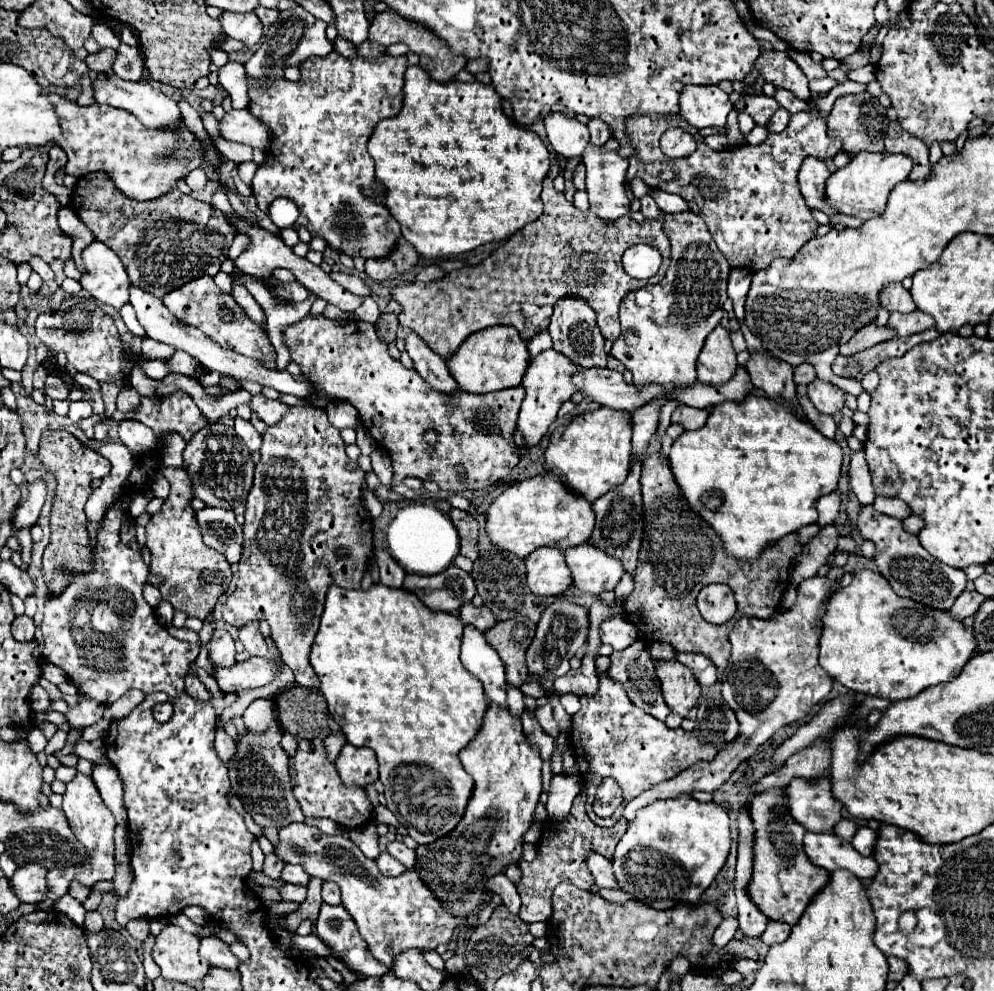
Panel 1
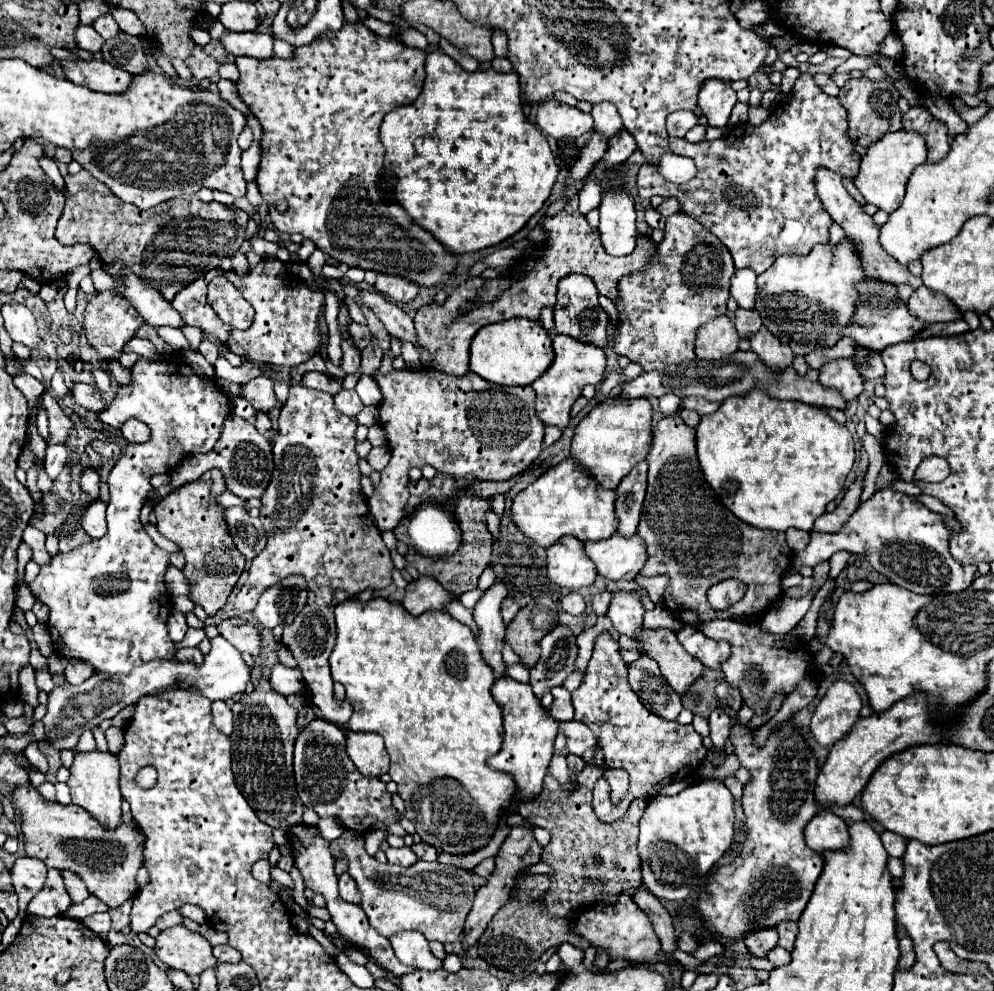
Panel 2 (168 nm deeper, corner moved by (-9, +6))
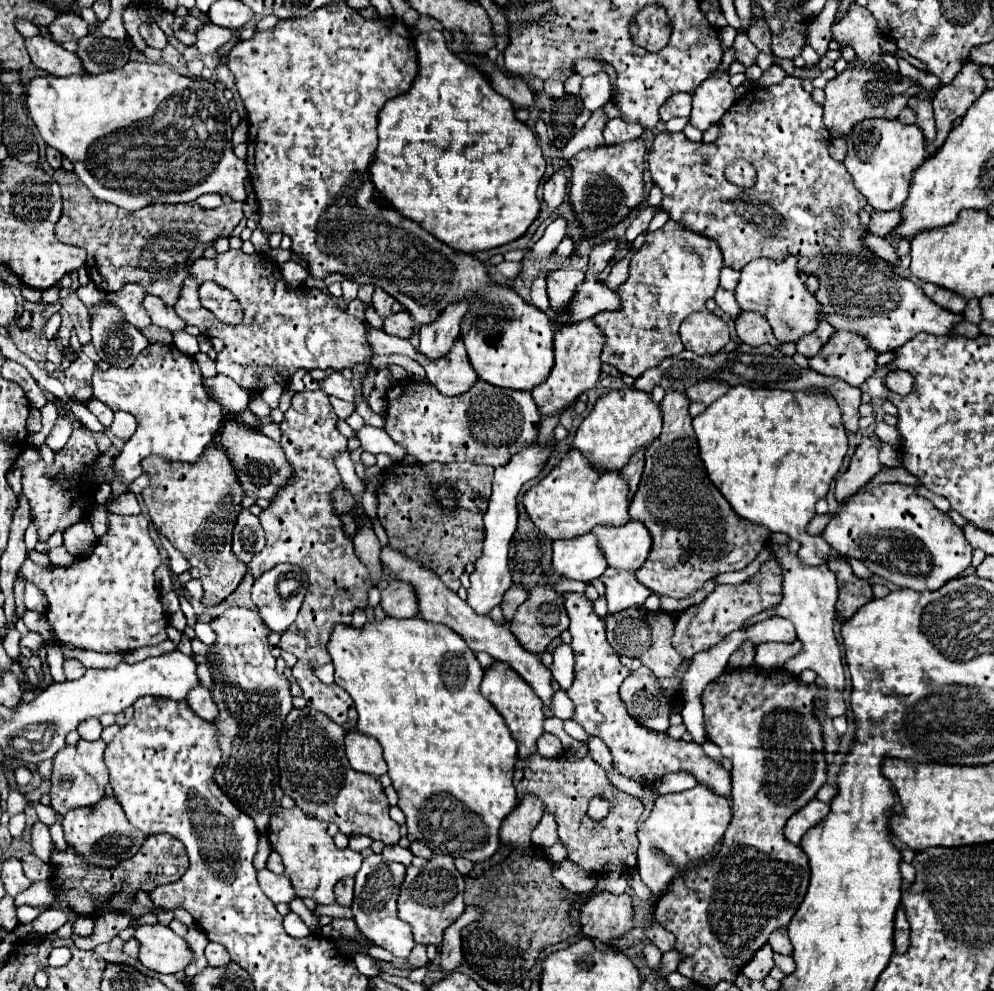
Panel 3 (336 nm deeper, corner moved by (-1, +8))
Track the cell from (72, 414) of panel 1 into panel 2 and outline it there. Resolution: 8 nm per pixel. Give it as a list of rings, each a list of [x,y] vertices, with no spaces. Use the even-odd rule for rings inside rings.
[[[180,355],[162,357],[162,359],[144,359],[138,357],[132,367],[132,383],[118,385],[108,411],[100,415],[100,420],[119,429],[121,425],[134,417],[144,421],[152,437],[142,445],[128,445],[126,453],[118,459],[114,469],[108,475],[110,487],[110,505],[106,509],[108,533],[102,539],[92,539],[86,545],[58,553],[50,559],[48,565],[40,567],[38,577],[30,583],[30,591],[36,599],[40,599],[50,609],[48,631],[54,641],[58,655],[66,659],[78,659],[90,663],[96,671],[104,673],[128,673],[132,667],[148,663],[152,659],[174,657],[174,643],[166,629],[166,619],[172,611],[170,593],[164,583],[164,571],[170,565],[168,551],[162,551],[146,533],[140,523],[140,509],[146,503],[148,491],[152,489],[150,477],[158,471],[172,471],[186,455],[192,453],[210,453],[216,441],[222,435],[224,419],[230,415],[230,399],[228,395],[214,383],[204,377],[198,377],[194,369]]]

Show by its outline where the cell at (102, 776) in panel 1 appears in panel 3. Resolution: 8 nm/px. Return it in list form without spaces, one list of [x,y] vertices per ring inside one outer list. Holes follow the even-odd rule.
[[[86,719],[78,725],[78,733],[82,739],[88,739],[88,741],[96,741],[100,739],[100,733],[102,733],[102,725],[98,719]]]

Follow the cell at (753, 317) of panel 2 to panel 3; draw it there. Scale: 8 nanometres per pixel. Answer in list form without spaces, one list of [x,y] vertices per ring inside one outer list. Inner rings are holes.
[[[718,287],[718,291],[716,291],[716,295],[714,295],[714,299],[716,299],[716,303],[718,303],[718,307],[730,317],[730,319],[738,319],[738,315],[740,315],[740,305],[736,303],[736,299],[734,299],[734,293],[732,291],[726,291],[726,289],[722,289],[722,287]]]

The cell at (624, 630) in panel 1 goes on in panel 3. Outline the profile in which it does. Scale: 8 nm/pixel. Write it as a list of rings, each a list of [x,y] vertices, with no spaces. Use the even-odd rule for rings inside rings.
[[[606,569],[600,577],[606,587],[606,601],[608,601],[608,613],[618,613],[630,607],[642,607],[646,597],[650,595],[650,589],[636,581],[634,573]]]

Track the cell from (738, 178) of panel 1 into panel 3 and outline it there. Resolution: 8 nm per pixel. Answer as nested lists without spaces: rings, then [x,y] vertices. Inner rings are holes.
[[[790,75],[778,85],[754,87],[736,101],[724,115],[722,131],[714,143],[692,143],[684,133],[658,133],[648,153],[648,167],[654,185],[662,189],[662,209],[686,229],[712,237],[722,249],[724,265],[736,271],[742,271],[746,263],[758,257],[780,261],[786,253],[794,253],[800,259],[800,271],[820,277],[816,297],[824,305],[822,317],[836,331],[856,331],[876,351],[894,351],[918,333],[948,335],[962,321],[962,315],[954,315],[932,303],[920,287],[900,277],[894,267],[876,259],[862,245],[860,237],[866,227],[860,225],[858,211],[866,207],[866,199],[854,187],[844,163],[830,157],[830,133],[824,127],[822,115],[822,105],[802,89],[802,79]],[[736,159],[754,165],[756,181],[752,187],[738,187],[726,179],[724,169]]]

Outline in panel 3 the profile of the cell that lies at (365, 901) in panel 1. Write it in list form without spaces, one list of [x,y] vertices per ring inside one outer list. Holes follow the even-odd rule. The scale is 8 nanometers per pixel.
[[[436,855],[422,867],[410,865],[398,897],[398,915],[410,923],[414,941],[422,945],[440,945],[444,929],[456,921],[464,911],[464,875],[456,871],[452,855]],[[436,903],[436,905],[428,905]]]

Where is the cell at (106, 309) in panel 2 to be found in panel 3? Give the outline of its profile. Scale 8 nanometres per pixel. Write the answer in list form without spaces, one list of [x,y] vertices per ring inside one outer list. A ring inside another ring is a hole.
[[[132,283],[132,285],[124,285],[116,293],[106,293],[106,303],[120,307],[120,313],[124,315],[124,319],[128,319],[128,323],[132,323],[138,329],[144,329],[150,325],[150,317],[142,307],[144,295],[146,291],[140,285]]]

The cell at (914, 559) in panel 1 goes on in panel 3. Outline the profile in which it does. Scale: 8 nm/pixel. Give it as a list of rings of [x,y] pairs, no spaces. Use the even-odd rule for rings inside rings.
[[[880,485],[872,491],[858,493],[848,499],[846,507],[826,525],[822,531],[822,539],[828,541],[840,555],[856,557],[864,561],[864,565],[878,577],[906,589],[924,591],[924,589],[940,589],[948,581],[960,577],[972,559],[972,545],[964,539],[962,529],[952,523],[952,519],[936,509],[932,501],[918,497],[914,487],[906,485]]]

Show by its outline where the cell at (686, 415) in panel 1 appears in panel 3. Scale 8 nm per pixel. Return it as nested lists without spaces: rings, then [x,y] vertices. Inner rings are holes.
[[[708,381],[708,383],[698,383],[698,385],[690,387],[690,389],[686,391],[686,397],[688,397],[690,401],[700,401],[700,403],[704,403],[704,405],[710,405],[710,403],[714,403],[718,397],[722,397],[726,391],[728,391],[726,385],[720,385],[720,383],[716,383],[716,381]]]

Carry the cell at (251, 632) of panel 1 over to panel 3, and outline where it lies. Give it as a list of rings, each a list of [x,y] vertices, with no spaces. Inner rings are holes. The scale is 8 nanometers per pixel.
[[[282,563],[282,565],[276,565],[274,569],[266,571],[262,577],[258,577],[254,581],[254,585],[252,585],[252,601],[256,605],[256,611],[262,615],[264,623],[272,631],[284,631],[294,623],[294,619],[296,619],[296,615],[300,611],[306,587],[308,587],[306,573],[298,565]]]

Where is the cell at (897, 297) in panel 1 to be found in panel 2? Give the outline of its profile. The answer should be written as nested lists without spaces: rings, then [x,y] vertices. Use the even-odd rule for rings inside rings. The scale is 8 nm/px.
[[[818,169],[818,175],[816,175],[816,189],[818,189],[818,195],[826,207],[826,211],[830,213],[830,217],[844,229],[844,235],[854,241],[856,245],[856,253],[860,257],[860,263],[862,263],[862,269],[866,273],[866,277],[872,277],[872,279],[880,279],[880,281],[888,281],[888,283],[894,283],[894,285],[900,285],[900,283],[910,283],[914,289],[918,289],[922,285],[922,279],[920,277],[914,277],[906,265],[898,263],[892,255],[888,255],[880,243],[878,243],[878,235],[880,235],[880,227],[874,223],[874,219],[870,215],[866,215],[862,211],[862,207],[850,197],[850,193],[846,191],[846,187],[842,185],[842,179],[840,175],[832,173],[830,169]]]

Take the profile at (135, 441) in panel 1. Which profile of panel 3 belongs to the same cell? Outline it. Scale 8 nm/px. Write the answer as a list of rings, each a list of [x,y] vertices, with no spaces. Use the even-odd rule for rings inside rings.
[[[116,411],[114,413],[114,423],[110,425],[112,433],[122,439],[122,441],[128,441],[134,433],[136,433],[136,419],[130,415],[130,413],[124,413],[124,411]]]

